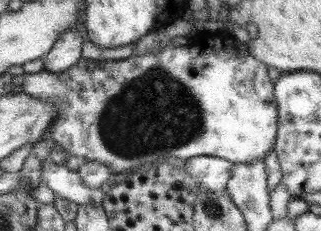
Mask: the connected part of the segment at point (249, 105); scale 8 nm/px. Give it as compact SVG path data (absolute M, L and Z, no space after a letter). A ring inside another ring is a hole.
M228 32L205 33L193 37L186 46L168 45L160 53L146 53L146 55L131 55L120 61L80 58L80 61L64 71L64 73L50 73L43 69L41 72L23 75L23 92L46 103L53 103L57 109L56 121L44 131L41 141L53 141L76 157L84 161L101 161L113 173L129 173L143 169L145 166L156 165L163 160L185 162L193 157L212 156L222 158L232 163L250 163L266 157L266 153L273 149L280 127L279 106L275 103L275 83L268 75L268 65L259 61L246 42L241 42Z

